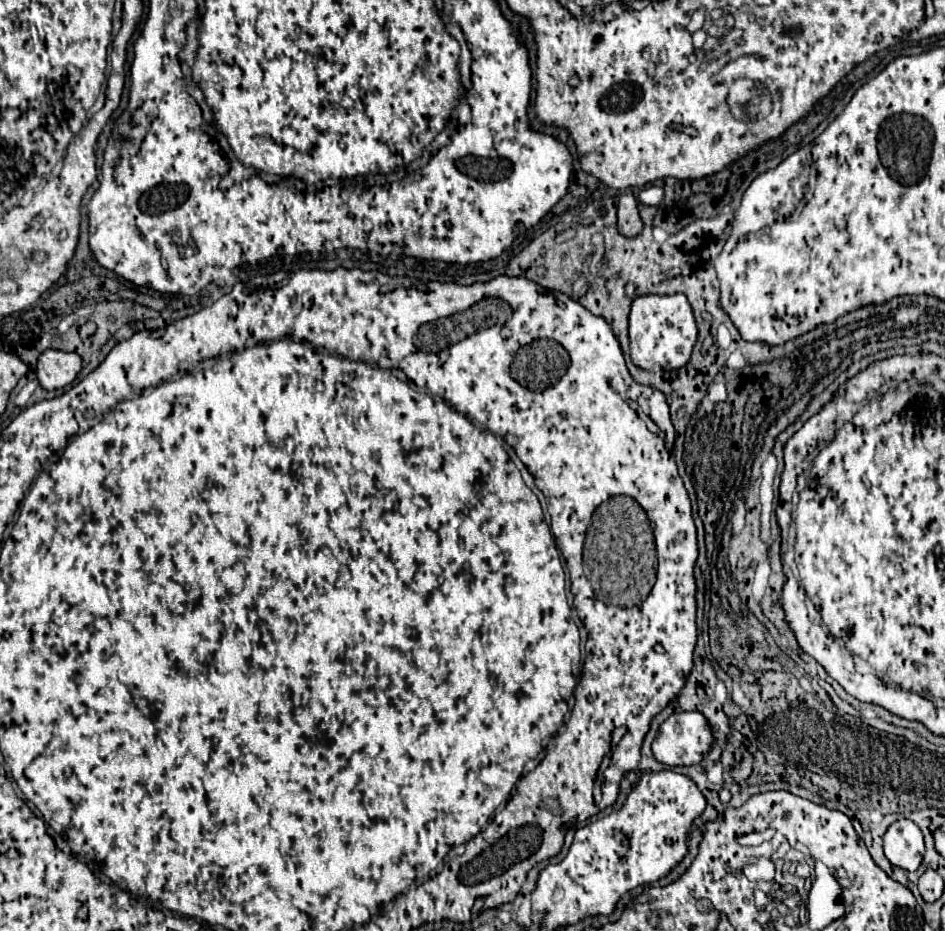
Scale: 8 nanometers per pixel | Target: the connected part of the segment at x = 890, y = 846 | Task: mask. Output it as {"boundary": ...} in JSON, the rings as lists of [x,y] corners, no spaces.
{"boundary":[[[910,819],[894,821],[884,835],[884,853],[900,869],[916,871],[924,859],[924,835]]]}

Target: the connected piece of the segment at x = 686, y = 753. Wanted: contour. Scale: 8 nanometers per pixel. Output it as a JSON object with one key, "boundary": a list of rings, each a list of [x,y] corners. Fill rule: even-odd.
{"boundary":[[[674,713],[670,719],[666,719],[660,725],[660,733],[652,743],[652,753],[654,757],[670,767],[684,767],[684,765],[696,765],[702,761],[702,757],[706,757],[710,753],[714,745],[714,731],[712,725],[708,723],[708,719],[702,713]]]}

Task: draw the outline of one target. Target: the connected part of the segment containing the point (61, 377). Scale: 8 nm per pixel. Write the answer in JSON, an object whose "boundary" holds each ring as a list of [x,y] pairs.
{"boundary":[[[48,349],[40,355],[36,377],[44,389],[62,389],[70,385],[82,369],[82,357],[60,349]]]}

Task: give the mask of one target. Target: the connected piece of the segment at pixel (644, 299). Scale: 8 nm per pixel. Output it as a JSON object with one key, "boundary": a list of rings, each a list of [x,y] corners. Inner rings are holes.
{"boundary":[[[682,293],[676,295],[640,295],[630,307],[630,355],[636,367],[650,371],[656,365],[664,371],[676,371],[690,361],[696,343],[696,321],[688,299]]]}

